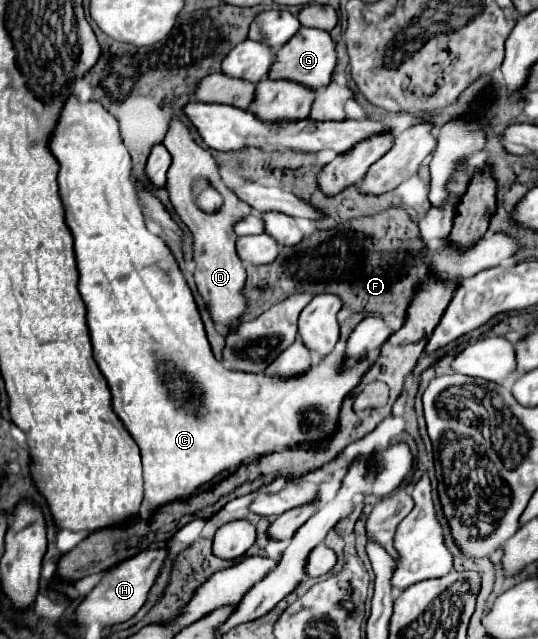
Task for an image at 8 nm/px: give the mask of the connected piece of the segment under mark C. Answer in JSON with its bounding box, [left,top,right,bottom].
[49,97,371,511]

